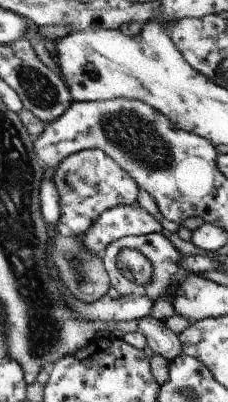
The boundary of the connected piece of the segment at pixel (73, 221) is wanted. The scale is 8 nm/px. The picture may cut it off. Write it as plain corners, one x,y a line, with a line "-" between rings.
88,147
85,150
78,150
59,161
52,177
55,185
59,203
59,221
64,223
76,236
86,233
91,228
92,222
103,212
114,206
138,207
138,187
134,180
118,164
98,148

